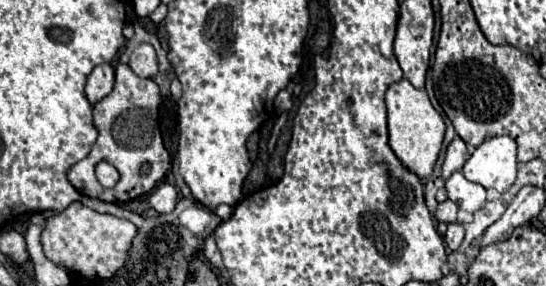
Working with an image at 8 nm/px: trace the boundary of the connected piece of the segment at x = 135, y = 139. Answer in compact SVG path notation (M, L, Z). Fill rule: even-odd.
M127 64L115 66L113 92L93 106L93 122L99 130L99 138L93 144L89 156L77 162L69 170L69 182L83 196L121 204L149 194L157 186L157 182L165 178L167 170L171 168L171 156L165 150L159 132L159 122L157 122L159 104L161 104L161 92L151 78L139 78ZM103 160L113 164L121 174L119 182L113 188L101 186L95 178L95 166L97 162Z

